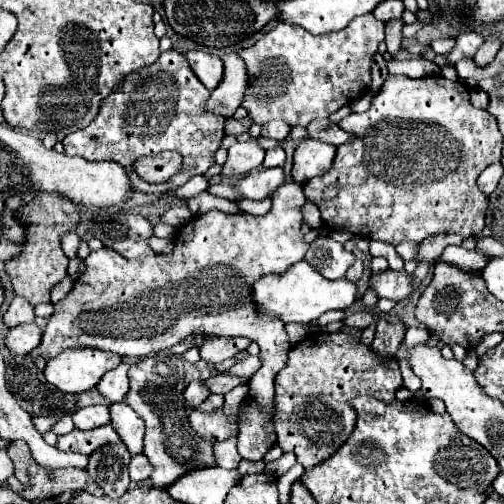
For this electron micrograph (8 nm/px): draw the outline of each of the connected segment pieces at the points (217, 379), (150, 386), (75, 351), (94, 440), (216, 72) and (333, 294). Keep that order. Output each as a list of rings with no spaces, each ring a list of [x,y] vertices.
[[[215,374],[215,376],[207,378],[205,384],[207,384],[207,388],[209,388],[213,394],[227,394],[227,392],[233,390],[235,386],[247,384],[247,380],[235,378],[235,376],[229,376],[229,374]]]
[[[167,350],[157,352],[155,356],[145,356],[129,368],[129,392],[125,396],[127,404],[145,422],[145,456],[153,464],[151,484],[157,488],[167,488],[177,478],[187,474],[193,468],[215,466],[213,444],[201,440],[189,424],[189,410],[183,404],[183,358]]]
[[[71,348],[45,366],[45,378],[49,384],[63,392],[85,392],[97,386],[101,376],[113,370],[121,362],[121,356],[113,352],[93,348]]]
[[[111,424],[101,426],[101,428],[93,428],[93,430],[71,430],[69,434],[63,434],[57,438],[57,448],[65,450],[65,452],[81,452],[81,454],[91,454],[93,450],[97,450],[99,446],[107,444],[107,442],[117,442],[119,436],[113,430]]]
[[[187,52],[185,54],[191,70],[195,72],[195,76],[209,88],[217,88],[217,84],[221,82],[223,76],[223,62],[219,56],[213,54],[205,54],[205,52]]]
[[[305,260],[293,264],[283,274],[263,276],[253,284],[253,300],[255,300],[255,306],[259,308],[259,312],[267,314],[267,316],[275,316],[275,318],[283,320],[285,324],[289,324],[289,322],[307,324],[311,320],[317,320],[321,314],[325,314],[329,310],[347,310],[353,306],[355,294],[357,294],[355,284],[347,282],[345,278],[335,280],[335,282],[327,280]]]

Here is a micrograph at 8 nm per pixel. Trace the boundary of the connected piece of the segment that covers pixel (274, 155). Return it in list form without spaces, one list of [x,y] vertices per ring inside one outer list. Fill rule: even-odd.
[[[277,144],[275,148],[265,152],[265,160],[263,160],[263,168],[275,168],[275,166],[283,166],[285,162],[285,150]]]

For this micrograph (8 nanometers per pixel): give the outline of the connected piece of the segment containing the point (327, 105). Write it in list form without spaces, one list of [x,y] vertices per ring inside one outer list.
[[[363,14],[351,20],[351,24],[343,30],[313,36],[307,30],[291,24],[277,24],[271,32],[263,34],[263,38],[247,50],[241,50],[239,56],[247,66],[249,88],[243,98],[243,108],[249,112],[249,118],[263,126],[269,120],[287,120],[291,126],[307,126],[315,118],[327,118],[337,112],[341,106],[357,100],[371,84],[371,58],[377,52],[377,46],[383,42],[385,24],[379,22],[373,14]]]

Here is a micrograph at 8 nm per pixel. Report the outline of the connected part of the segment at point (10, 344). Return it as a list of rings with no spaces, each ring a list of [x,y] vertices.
[[[35,322],[31,324],[23,324],[23,326],[15,326],[9,330],[7,338],[5,338],[5,346],[19,354],[19,356],[25,356],[29,354],[31,350],[35,350],[37,346],[41,344],[41,330]]]

